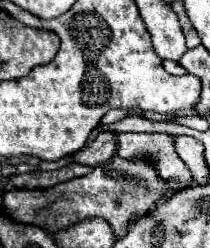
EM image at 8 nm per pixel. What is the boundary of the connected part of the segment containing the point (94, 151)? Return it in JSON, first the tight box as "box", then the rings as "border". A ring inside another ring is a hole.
{"box":[74,130,118,166],"border":[[[102,130],[98,132],[96,140],[90,142],[88,146],[84,146],[82,150],[74,152],[74,160],[86,166],[100,166],[106,164],[118,150],[118,134],[112,130]]]}

